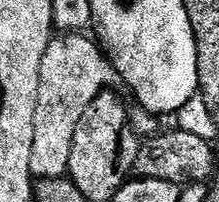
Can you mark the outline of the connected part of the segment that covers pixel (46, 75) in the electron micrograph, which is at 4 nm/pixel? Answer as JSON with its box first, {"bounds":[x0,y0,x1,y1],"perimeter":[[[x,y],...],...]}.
{"bounds":[31,34,119,180],"perimeter":[[[61,34],[47,46],[47,54],[43,54],[43,66],[39,66],[39,107],[35,110],[35,143],[31,150],[31,174],[37,180],[43,178],[59,178],[69,170],[71,158],[71,142],[75,138],[75,126],[79,126],[79,118],[87,111],[87,106],[95,102],[99,93],[118,87],[119,77],[113,63],[105,55],[100,43],[85,34]]]}

